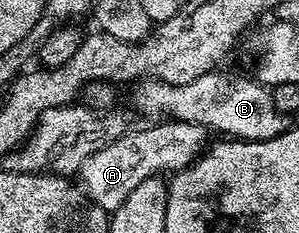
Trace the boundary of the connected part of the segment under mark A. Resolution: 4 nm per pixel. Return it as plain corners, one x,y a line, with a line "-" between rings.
162,120
154,128
144,128
137,132
126,132
104,150
86,158
78,171
84,191
90,200
107,212
119,208
120,203
136,190
145,178
161,173
167,165
169,171
189,168
208,148
208,130
203,124
193,124
187,120

